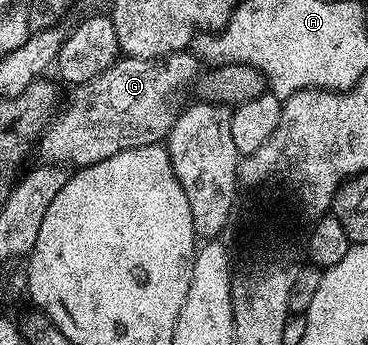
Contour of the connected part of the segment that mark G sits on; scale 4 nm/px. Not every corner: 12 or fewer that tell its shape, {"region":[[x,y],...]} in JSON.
{"region":[[193,52],[123,56],[36,141],[47,166],[165,142],[199,80]]}

